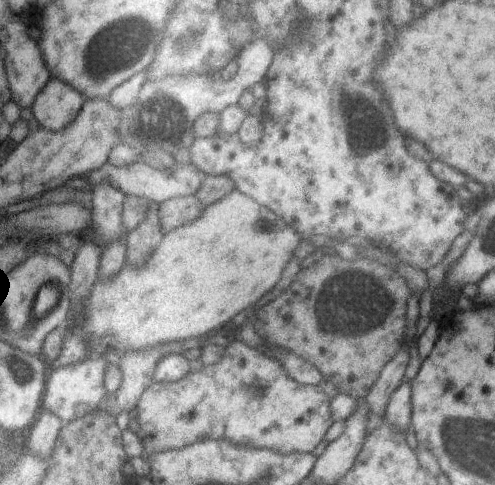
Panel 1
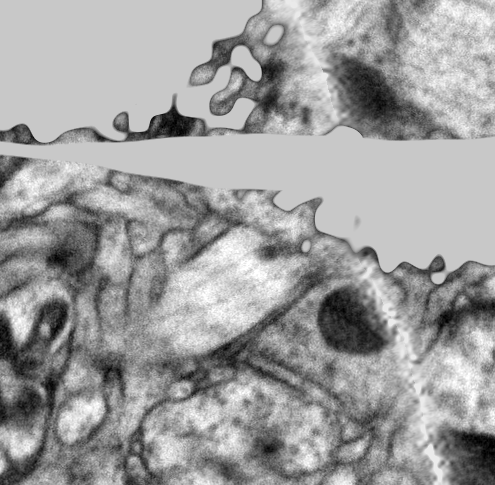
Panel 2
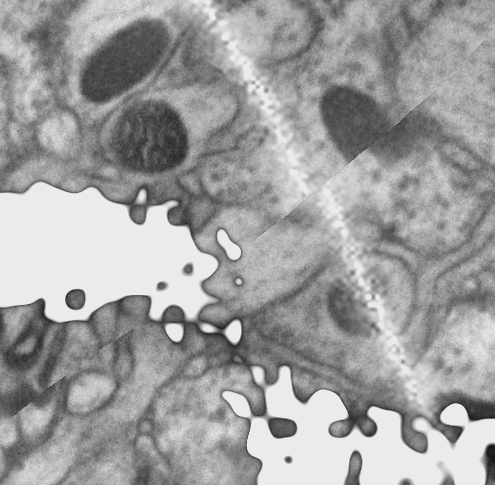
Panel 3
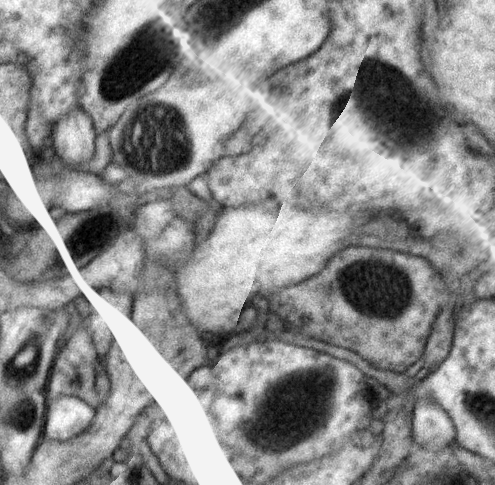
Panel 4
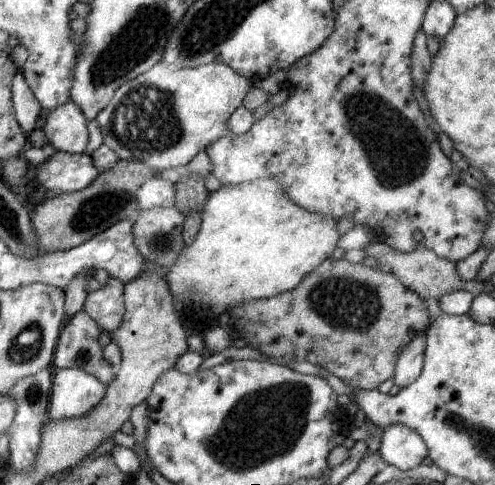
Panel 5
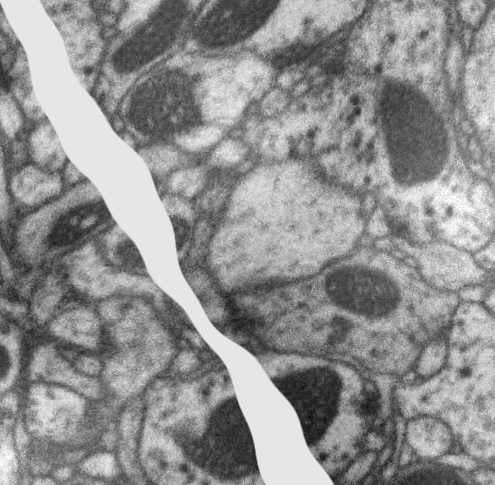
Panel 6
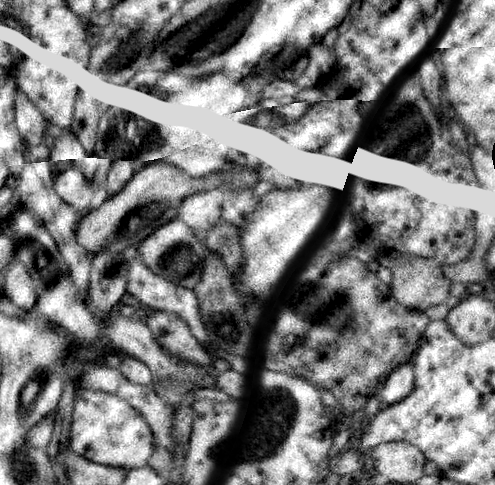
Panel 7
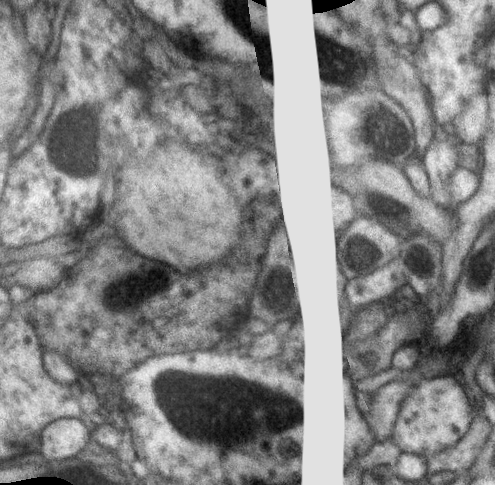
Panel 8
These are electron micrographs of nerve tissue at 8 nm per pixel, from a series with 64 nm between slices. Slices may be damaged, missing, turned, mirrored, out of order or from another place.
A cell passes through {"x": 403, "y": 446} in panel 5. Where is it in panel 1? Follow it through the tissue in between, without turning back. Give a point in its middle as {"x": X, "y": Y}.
{"x": 398, "y": 414}

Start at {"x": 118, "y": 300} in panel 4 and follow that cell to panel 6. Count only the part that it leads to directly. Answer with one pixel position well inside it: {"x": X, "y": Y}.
{"x": 76, "y": 327}

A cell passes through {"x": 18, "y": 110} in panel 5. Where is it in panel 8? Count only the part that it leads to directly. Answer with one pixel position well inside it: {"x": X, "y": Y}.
{"x": 469, "y": 125}

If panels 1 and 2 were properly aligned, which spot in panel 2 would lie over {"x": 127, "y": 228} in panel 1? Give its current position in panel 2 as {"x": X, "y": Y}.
{"x": 130, "y": 255}

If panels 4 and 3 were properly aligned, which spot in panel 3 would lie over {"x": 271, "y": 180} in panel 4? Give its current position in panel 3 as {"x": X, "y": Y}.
{"x": 268, "y": 174}

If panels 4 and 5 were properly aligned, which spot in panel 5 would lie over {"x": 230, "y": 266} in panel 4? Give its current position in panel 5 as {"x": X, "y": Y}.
{"x": 218, "y": 251}

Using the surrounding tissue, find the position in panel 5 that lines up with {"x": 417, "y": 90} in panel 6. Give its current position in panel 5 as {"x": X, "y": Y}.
{"x": 392, "y": 103}

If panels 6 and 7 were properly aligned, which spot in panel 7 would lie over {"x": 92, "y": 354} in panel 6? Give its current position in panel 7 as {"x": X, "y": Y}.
{"x": 141, "y": 364}

